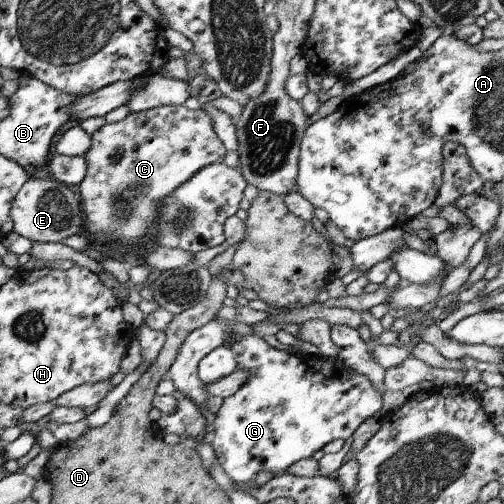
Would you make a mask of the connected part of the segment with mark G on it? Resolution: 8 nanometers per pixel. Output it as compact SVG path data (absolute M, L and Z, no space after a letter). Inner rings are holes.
M256 333L237 338L231 334L227 346L235 354L236 370L247 371L248 375L235 394L222 400L214 415L209 442L216 460L222 466L222 473L235 483L254 480L259 470L268 470L273 475L285 473L291 463L310 457L328 442L349 438L364 420L380 409L381 393L365 375L347 368L337 358L329 362L317 356L276 350Z

